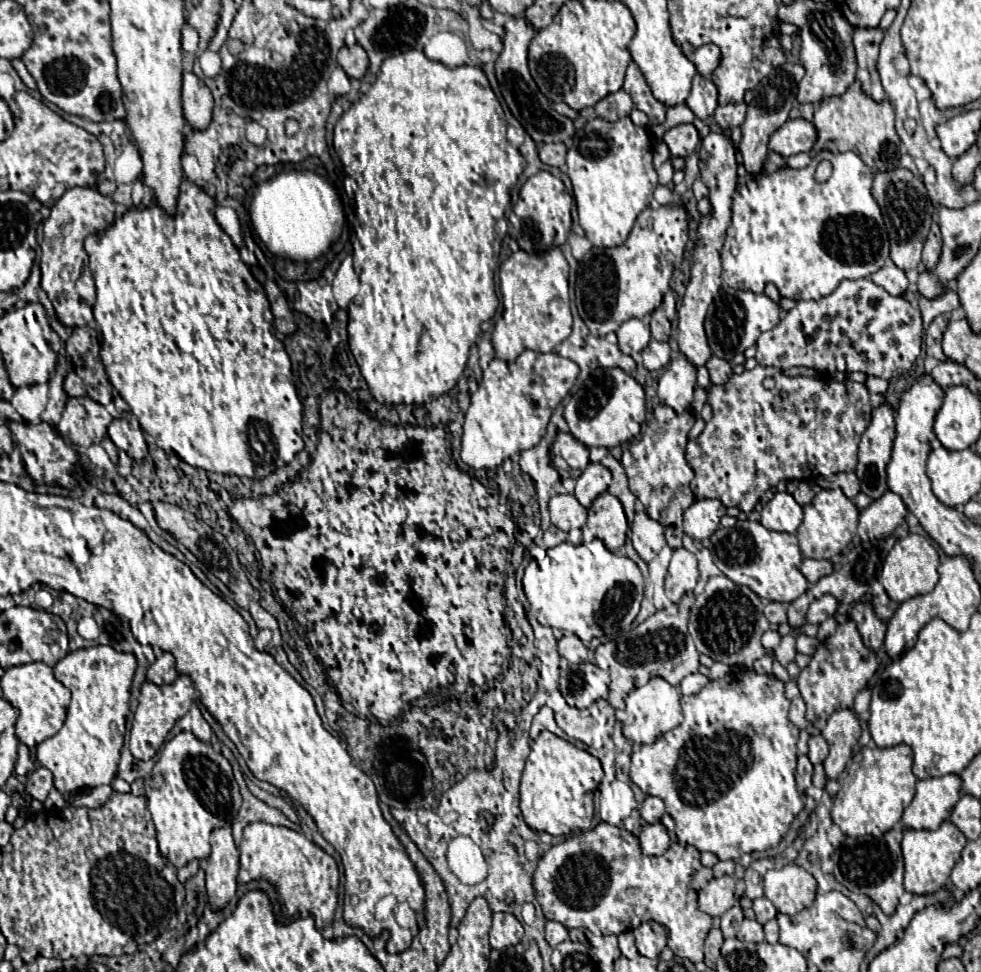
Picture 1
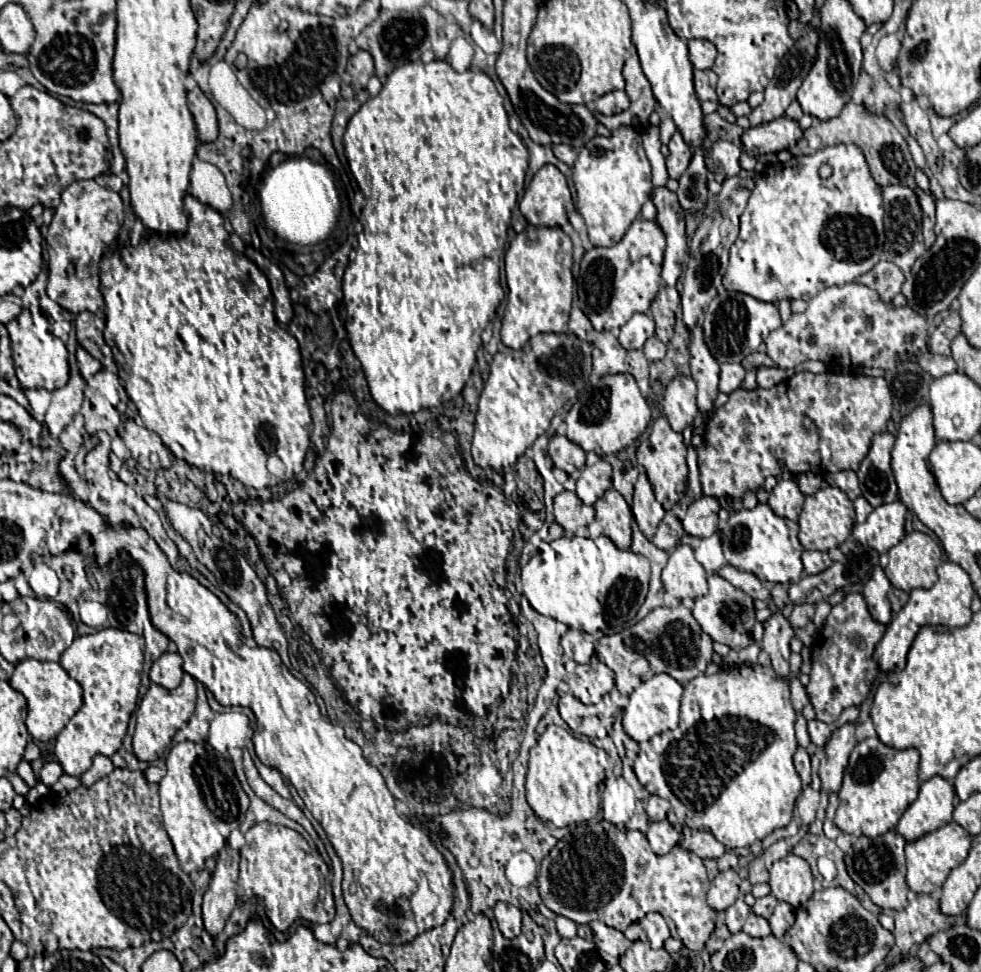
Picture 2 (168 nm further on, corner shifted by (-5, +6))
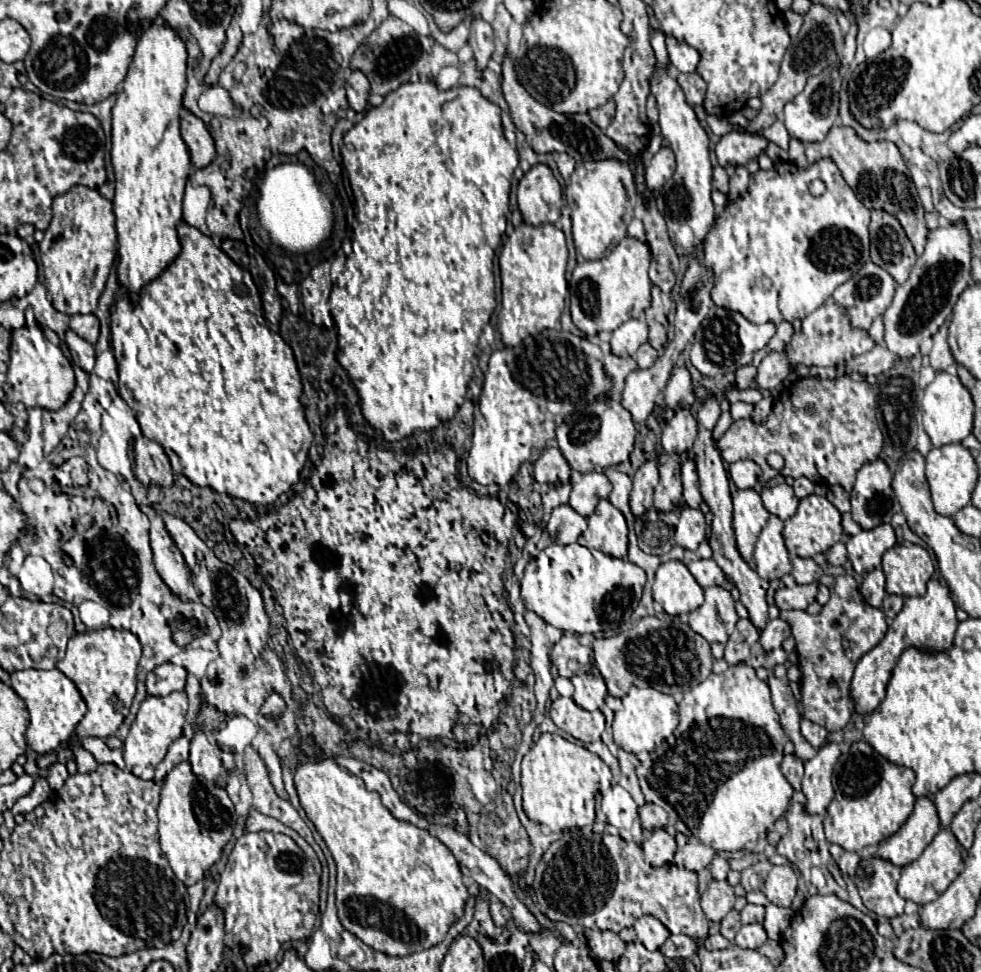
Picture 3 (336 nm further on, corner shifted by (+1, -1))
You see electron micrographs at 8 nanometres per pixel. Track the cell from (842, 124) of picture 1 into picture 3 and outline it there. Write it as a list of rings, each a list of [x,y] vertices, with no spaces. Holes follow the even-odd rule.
[[[839,125],[839,127],[833,127],[823,141],[807,143],[805,155],[807,155],[809,163],[813,163],[821,157],[831,157],[837,163],[843,179],[855,191],[855,195],[859,195],[863,205],[869,209],[879,207],[879,209],[885,209],[887,213],[895,215],[903,223],[903,229],[907,231],[907,237],[911,239],[915,253],[923,255],[923,247],[925,247],[925,239],[927,239],[927,223],[923,217],[925,211],[919,201],[917,189],[909,177],[909,169],[905,167],[905,161],[895,143],[891,143],[891,141],[867,143],[855,133],[855,129]]]

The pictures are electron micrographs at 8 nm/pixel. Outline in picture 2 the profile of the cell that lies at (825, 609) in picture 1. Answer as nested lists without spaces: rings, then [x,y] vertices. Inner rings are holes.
[[[801,604],[801,606],[795,606],[791,616],[789,616],[789,624],[793,630],[801,628],[807,624],[807,620],[813,620],[813,614],[815,614],[815,606],[813,604]]]

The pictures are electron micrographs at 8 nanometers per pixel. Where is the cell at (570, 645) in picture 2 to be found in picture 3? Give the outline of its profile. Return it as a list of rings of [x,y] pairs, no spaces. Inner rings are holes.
[[[565,633],[565,637],[553,647],[551,661],[555,663],[559,675],[573,677],[579,673],[587,673],[591,667],[591,647],[583,647],[577,641],[577,635]]]

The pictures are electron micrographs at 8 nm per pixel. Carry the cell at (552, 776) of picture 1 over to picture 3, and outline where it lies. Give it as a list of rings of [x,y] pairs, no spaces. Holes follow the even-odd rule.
[[[543,733],[523,757],[523,809],[531,821],[547,825],[551,831],[591,825],[595,821],[595,799],[603,799],[603,793],[611,789],[609,778],[611,770],[596,754],[557,733]]]

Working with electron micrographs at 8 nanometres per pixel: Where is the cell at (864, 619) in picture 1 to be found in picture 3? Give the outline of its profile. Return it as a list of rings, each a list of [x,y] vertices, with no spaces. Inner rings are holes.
[[[875,569],[875,571],[865,575],[865,579],[861,583],[861,595],[871,607],[881,607],[881,603],[885,599],[885,575],[883,575],[883,571]]]

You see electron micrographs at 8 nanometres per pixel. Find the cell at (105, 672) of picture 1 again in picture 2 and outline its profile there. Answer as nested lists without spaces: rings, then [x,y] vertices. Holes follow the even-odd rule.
[[[103,628],[95,634],[77,636],[73,644],[63,652],[59,664],[83,686],[81,710],[69,720],[69,724],[55,740],[55,756],[61,762],[65,774],[81,776],[91,766],[95,754],[111,756],[119,750],[131,712],[137,706],[143,648],[145,642],[141,636],[119,628]]]

